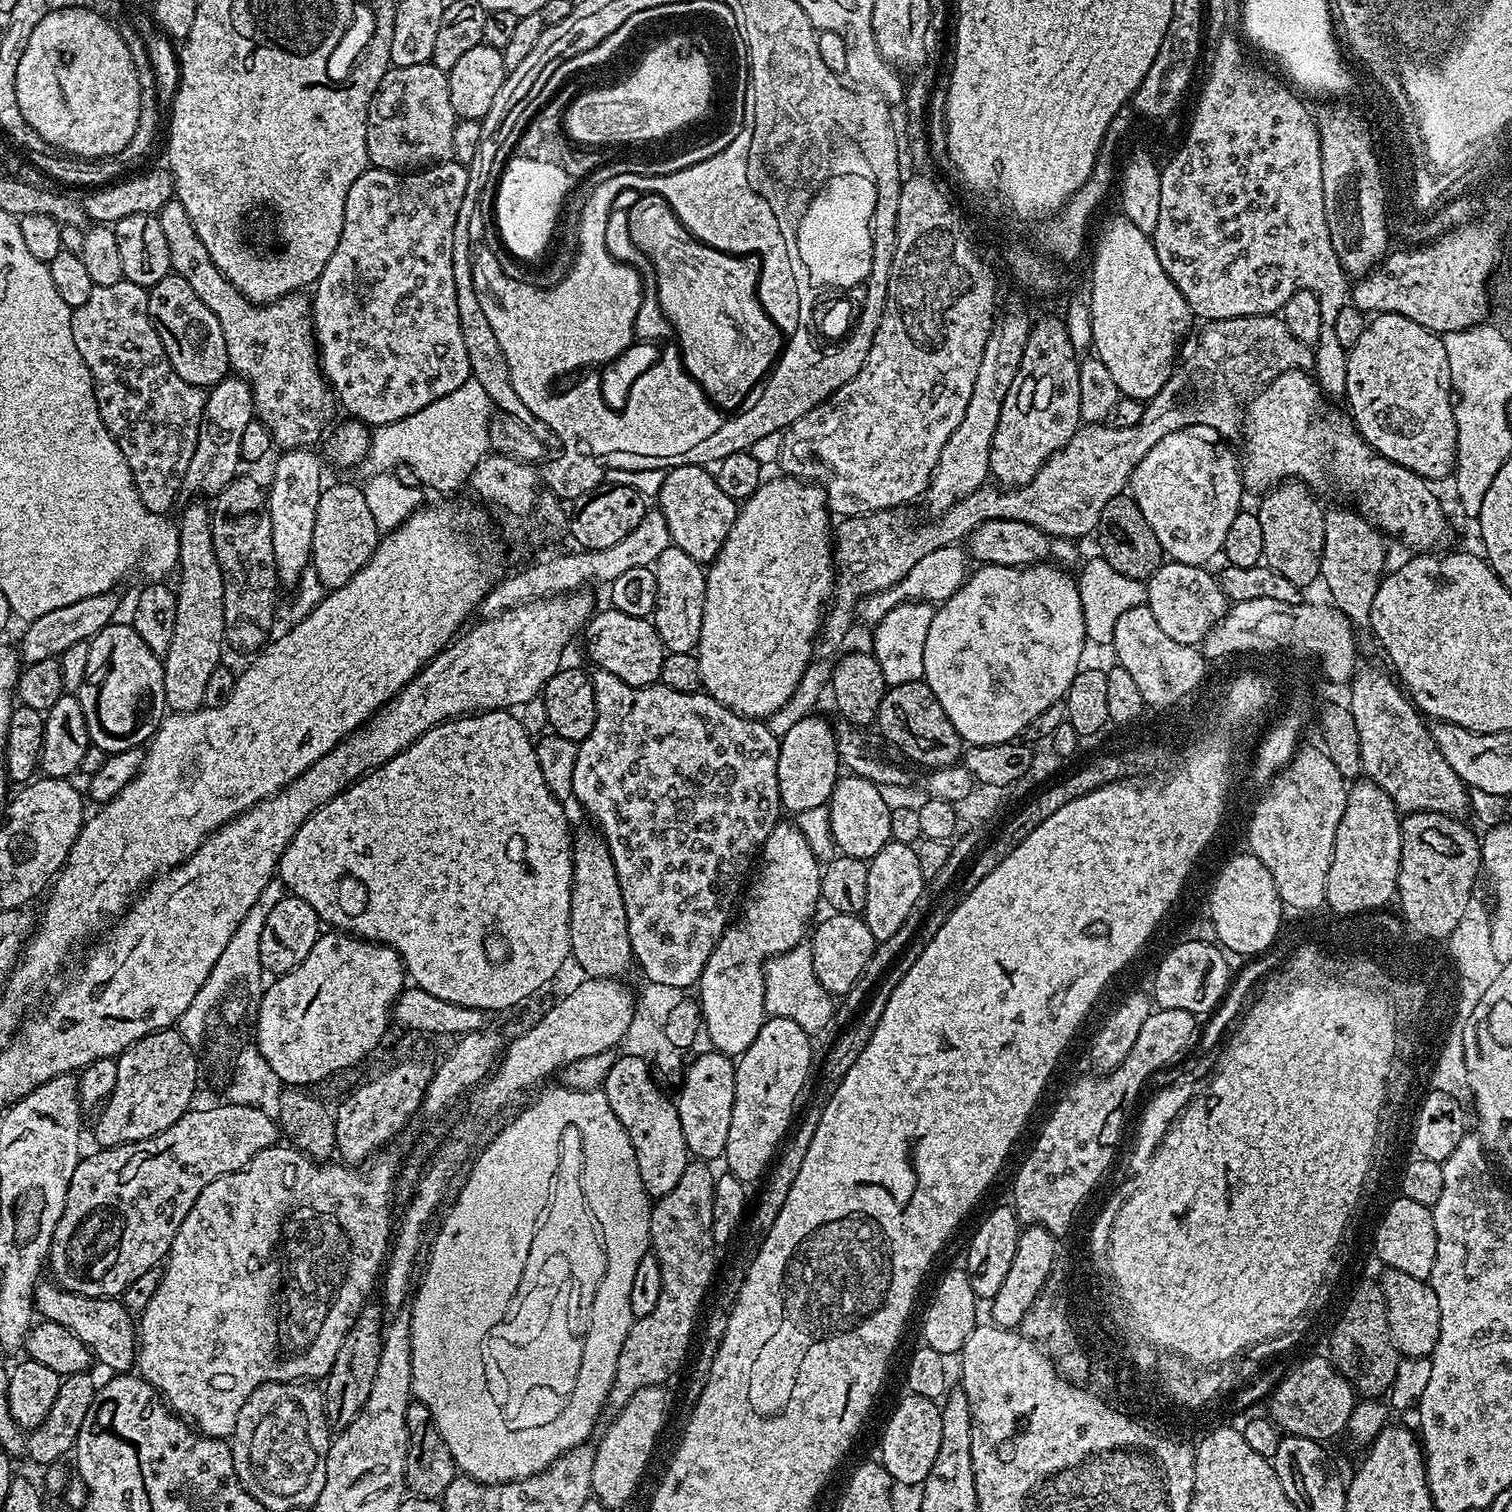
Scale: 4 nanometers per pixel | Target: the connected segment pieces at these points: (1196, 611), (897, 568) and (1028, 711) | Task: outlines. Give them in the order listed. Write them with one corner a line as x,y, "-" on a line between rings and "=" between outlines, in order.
1168,560
1146,582
1146,606
1154,614
1158,626
1176,642
1199,645
1227,612
1228,597
1221,591
1217,577
1208,570
1203,565
=
1279,315
1214,320
1205,323
1201,328
1204,329
1200,332
1200,341
1197,342
1196,349
1189,354
1188,361
1184,365
1181,363
1173,371
1166,386
1162,386
1162,390
1158,390
1158,394
1154,394
1154,398
1144,404
1142,418
1138,418
1134,426
1108,428
1107,423
1084,424
1076,431
1074,438
1070,438
1070,442
1062,446
1062,450
1055,452
1044,463
1038,474
1034,474
1031,482
1021,488
1007,490
1000,486
978,488
932,518
929,524
920,524
917,528
911,528
904,521
905,513
900,510
843,517
834,528
834,572
838,577
838,583
834,588
834,599
820,626
820,635
816,637
815,651
824,658
835,657
836,647
847,638
848,631
852,628
852,616
854,620
854,611
861,601
902,582
902,578
906,578
906,574
914,570
914,562
918,562
918,558
926,558
926,554
934,550
963,541
982,522
987,520
1026,522
1030,526
1038,526
1053,538
1073,542
1079,541
1079,536
1091,537
1098,526
1098,518
1102,518
1102,506
1106,506
1110,498
1121,495
1129,487
1132,471
1136,469
1138,462
1142,462
1142,458
1146,458
1146,454
1150,454
1150,450
1154,450
1154,446
1158,446
1158,442
1162,442
1166,434
1174,434
1186,426
1210,426
1225,438
1239,437
1246,415
1244,407
1261,388
1267,386
1274,378
1278,378
1278,374
1289,372
1291,368
1308,370
1313,367
1313,349
1307,344
1298,342
1298,338
1290,332
1286,322
=
1052,562
1043,564
1030,564
1023,568
1014,566
998,566
997,564
986,564
976,569
964,581
964,585
954,595
943,601
935,609
933,621
930,622
929,633
926,636
924,656
924,683
934,690
934,698
942,702
942,710
946,710
946,718
954,722
954,730
958,730
960,739
965,745
975,746
977,744
1010,744
1017,739
1016,736
1025,731
1042,710
1046,710
1052,704
1061,703
1067,697
1070,682
1074,682
1076,673
1082,667
1080,659
1084,656
1084,615
1082,614
1082,602
1080,601
1080,590
1075,579
1067,576
1063,567

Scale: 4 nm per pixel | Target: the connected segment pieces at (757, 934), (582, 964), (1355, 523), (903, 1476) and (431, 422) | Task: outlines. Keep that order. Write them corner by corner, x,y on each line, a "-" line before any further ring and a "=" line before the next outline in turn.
777,823
760,849
758,867
742,900
744,913
740,916
740,925
725,930
698,981
706,1040
708,1036
712,1043
709,1045
715,1051
733,1058
739,1058
747,1050
764,1025
764,965
772,957
781,956
800,945
809,931
808,919
816,904
821,903
821,861
810,850
810,842
806,842
799,827
795,823
784,823
=
589,826
584,828
581,832
577,831
572,838
572,893
570,894
570,946
572,947
571,959
576,960
578,967
584,971
583,975
588,978
595,978
597,980
615,980
623,977
623,972
628,967
633,967
634,957
632,954
632,947
630,946
630,930
628,929
628,923
626,922
626,906
622,902
622,886
618,886
618,872
614,870
614,862
612,861
612,855
608,849
608,843
604,841
603,836
595,827
=
1328,508
1324,513
1324,545
1322,546
1322,562
1320,563
1319,579
1324,580
1328,592
1332,595
1331,603
1342,614
1346,614
1353,622
1367,621
1370,605
1374,602
1374,594
1378,594
1378,586
1385,575
1384,540
1379,528
1361,516
1359,511
1348,508
=
905,1395
905,1400
892,1412
884,1433
880,1436
878,1460
897,1485
923,1485
934,1458
938,1458
938,1446
942,1442
942,1414
940,1404
921,1396
=
469,378
458,390
446,394
446,398
438,398
438,402
430,402
430,406
418,410
418,414
410,414
410,418
393,424
379,425
371,433
366,464
372,467
373,473
395,470
405,464
414,470
425,489
452,492
463,484
465,487
473,470
489,455
493,417
490,394
482,390
477,380

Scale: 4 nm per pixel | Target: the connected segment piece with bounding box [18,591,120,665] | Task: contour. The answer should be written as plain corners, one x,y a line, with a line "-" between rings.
115,591
94,594
94,598
82,598
78,602
70,602
70,606
61,606
58,610
50,610
50,614
42,614
42,618
31,621
28,628
20,636
18,655
25,665
43,660
55,660
70,646
83,640
91,641
107,624
117,619
116,611
120,608
120,600

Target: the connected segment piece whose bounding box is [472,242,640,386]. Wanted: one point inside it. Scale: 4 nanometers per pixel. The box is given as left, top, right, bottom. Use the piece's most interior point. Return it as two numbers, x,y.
585,320

